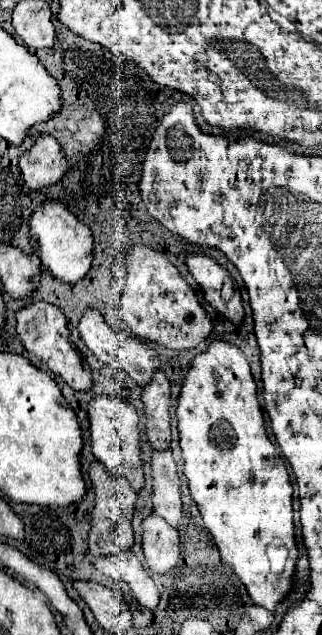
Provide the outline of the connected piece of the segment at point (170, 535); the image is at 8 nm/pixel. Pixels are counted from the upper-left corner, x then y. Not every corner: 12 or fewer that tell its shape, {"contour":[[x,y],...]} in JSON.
{"contour":[[159,516],[143,520],[141,546],[151,572],[179,562],[179,534]]}

